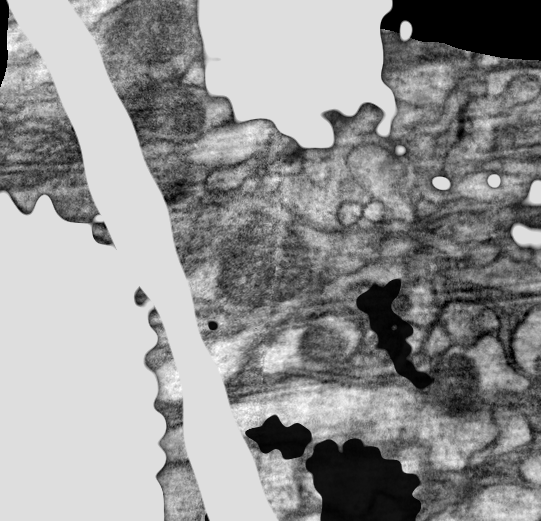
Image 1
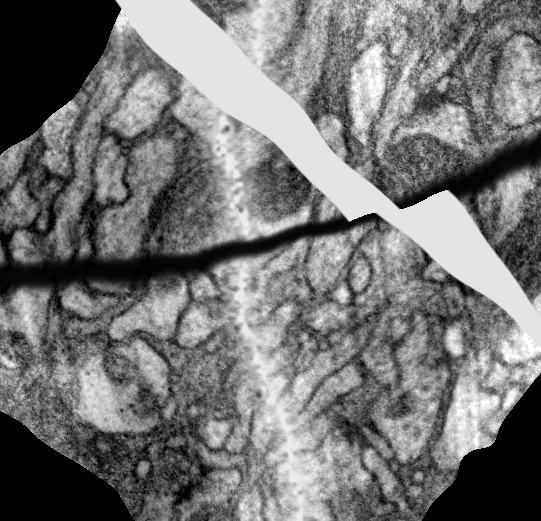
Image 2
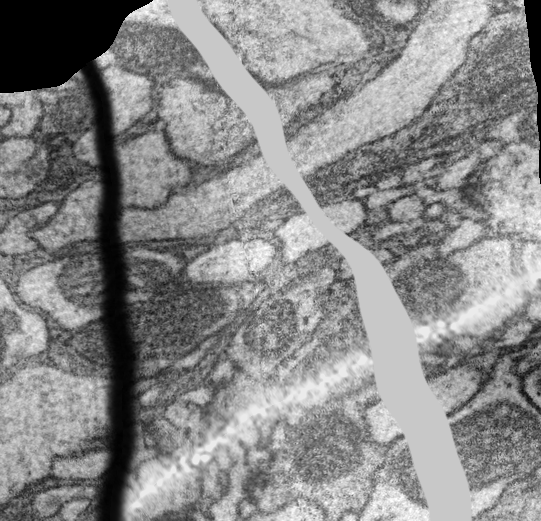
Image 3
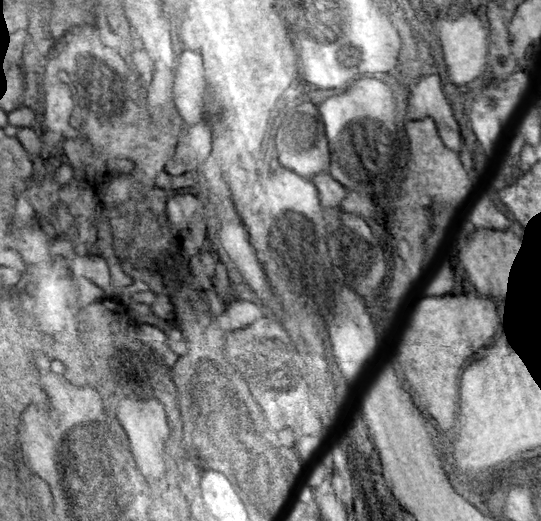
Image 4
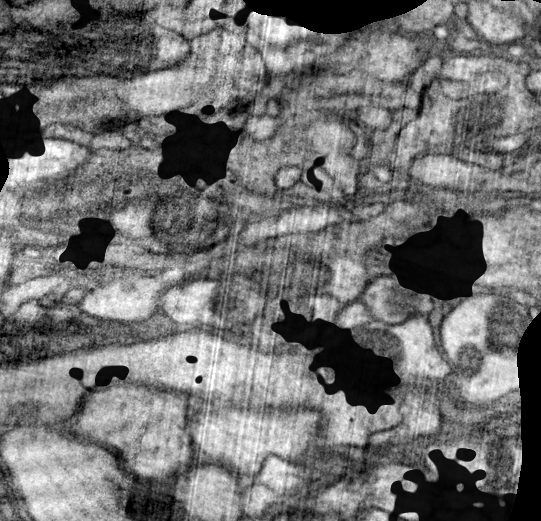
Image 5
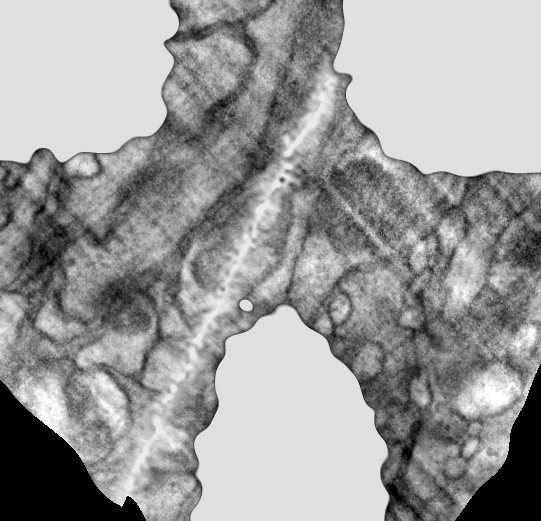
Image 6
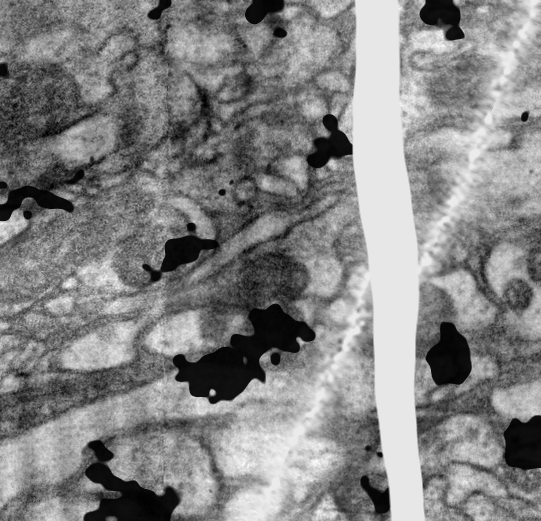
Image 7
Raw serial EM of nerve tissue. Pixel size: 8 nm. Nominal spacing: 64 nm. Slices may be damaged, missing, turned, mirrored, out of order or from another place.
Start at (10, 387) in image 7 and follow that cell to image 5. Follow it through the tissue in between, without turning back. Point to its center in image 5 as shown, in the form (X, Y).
(31, 311)

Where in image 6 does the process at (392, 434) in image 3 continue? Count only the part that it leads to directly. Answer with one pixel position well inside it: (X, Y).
(465, 270)

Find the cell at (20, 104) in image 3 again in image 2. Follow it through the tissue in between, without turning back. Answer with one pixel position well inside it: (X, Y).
(15, 207)

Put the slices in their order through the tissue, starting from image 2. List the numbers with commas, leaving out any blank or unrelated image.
2, 6, 1, 5, 7, 4, 3

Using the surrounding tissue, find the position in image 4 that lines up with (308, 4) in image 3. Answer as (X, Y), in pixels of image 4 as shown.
(531, 424)

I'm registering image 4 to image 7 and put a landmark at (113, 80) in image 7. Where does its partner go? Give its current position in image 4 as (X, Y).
(79, 384)

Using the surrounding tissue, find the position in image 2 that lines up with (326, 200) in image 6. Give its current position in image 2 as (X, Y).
(381, 175)

